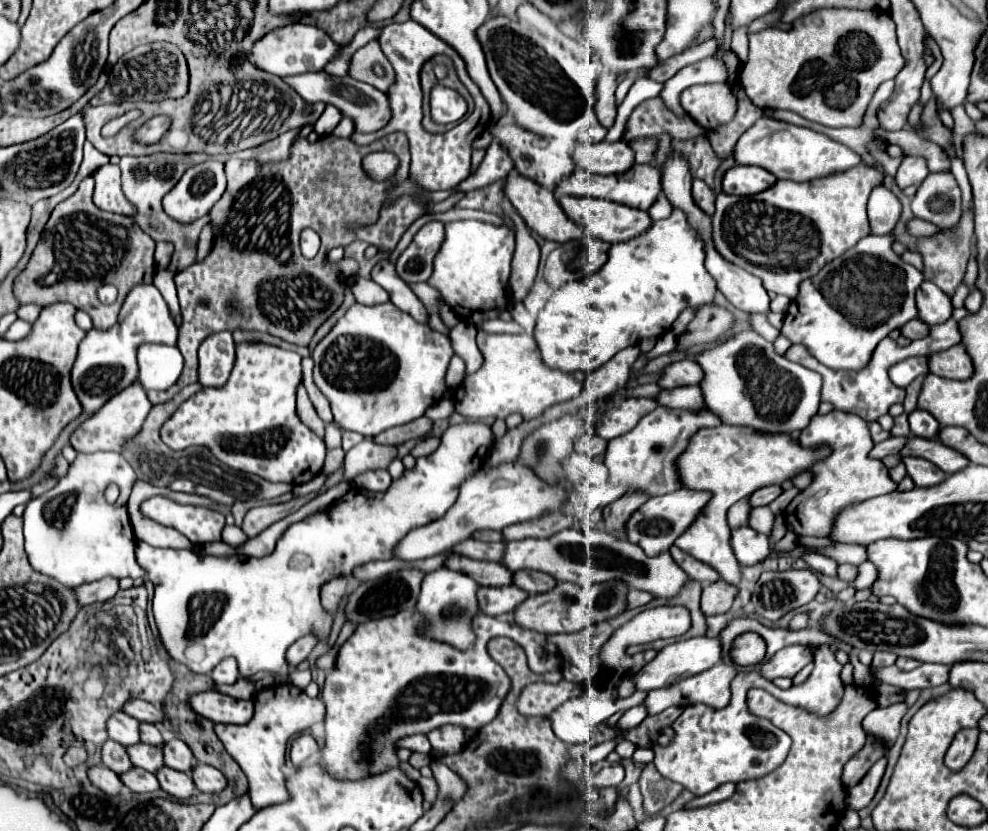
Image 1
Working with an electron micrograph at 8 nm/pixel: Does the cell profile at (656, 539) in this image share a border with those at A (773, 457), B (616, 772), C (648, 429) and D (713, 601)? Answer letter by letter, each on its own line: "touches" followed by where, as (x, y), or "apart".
A: touches (698, 512)
B: apart
C: touches (665, 493)
D: apart

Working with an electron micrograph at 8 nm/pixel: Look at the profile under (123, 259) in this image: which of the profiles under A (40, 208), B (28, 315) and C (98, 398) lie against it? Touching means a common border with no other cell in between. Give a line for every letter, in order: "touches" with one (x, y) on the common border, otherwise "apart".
A: touches (46, 222)
B: touches (32, 303)
C: touches (121, 305)

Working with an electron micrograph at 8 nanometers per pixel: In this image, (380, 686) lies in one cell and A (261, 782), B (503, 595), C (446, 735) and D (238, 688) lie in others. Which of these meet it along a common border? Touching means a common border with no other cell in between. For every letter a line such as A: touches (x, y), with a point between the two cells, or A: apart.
A: touches (324, 705)
B: touches (492, 615)
C: touches (444, 724)
D: apart

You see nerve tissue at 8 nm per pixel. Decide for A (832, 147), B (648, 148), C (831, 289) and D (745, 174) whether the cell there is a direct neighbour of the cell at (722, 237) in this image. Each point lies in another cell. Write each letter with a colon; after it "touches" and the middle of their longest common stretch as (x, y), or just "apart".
A: touches (819, 177)
B: apart
C: touches (827, 263)
D: touches (751, 193)

